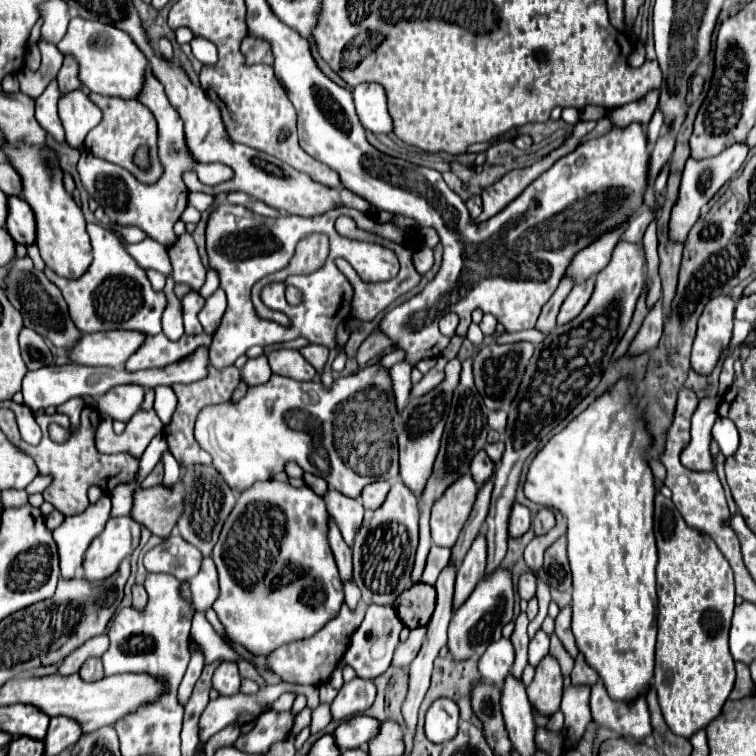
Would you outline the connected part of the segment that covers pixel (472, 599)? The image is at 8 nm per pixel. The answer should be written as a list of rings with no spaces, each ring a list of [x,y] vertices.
[[[496,570],[488,580],[480,580],[468,600],[454,612],[448,626],[448,652],[454,662],[462,662],[472,658],[472,654],[482,656],[488,644],[502,638],[502,626],[512,620],[514,610],[514,586],[510,572]]]

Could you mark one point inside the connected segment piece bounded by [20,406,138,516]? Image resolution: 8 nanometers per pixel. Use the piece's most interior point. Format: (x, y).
(75, 466)

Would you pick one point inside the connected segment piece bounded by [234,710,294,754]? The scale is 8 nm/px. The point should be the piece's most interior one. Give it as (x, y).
(270, 727)

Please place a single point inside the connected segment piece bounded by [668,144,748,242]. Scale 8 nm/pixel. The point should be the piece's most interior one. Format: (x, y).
(702, 179)

